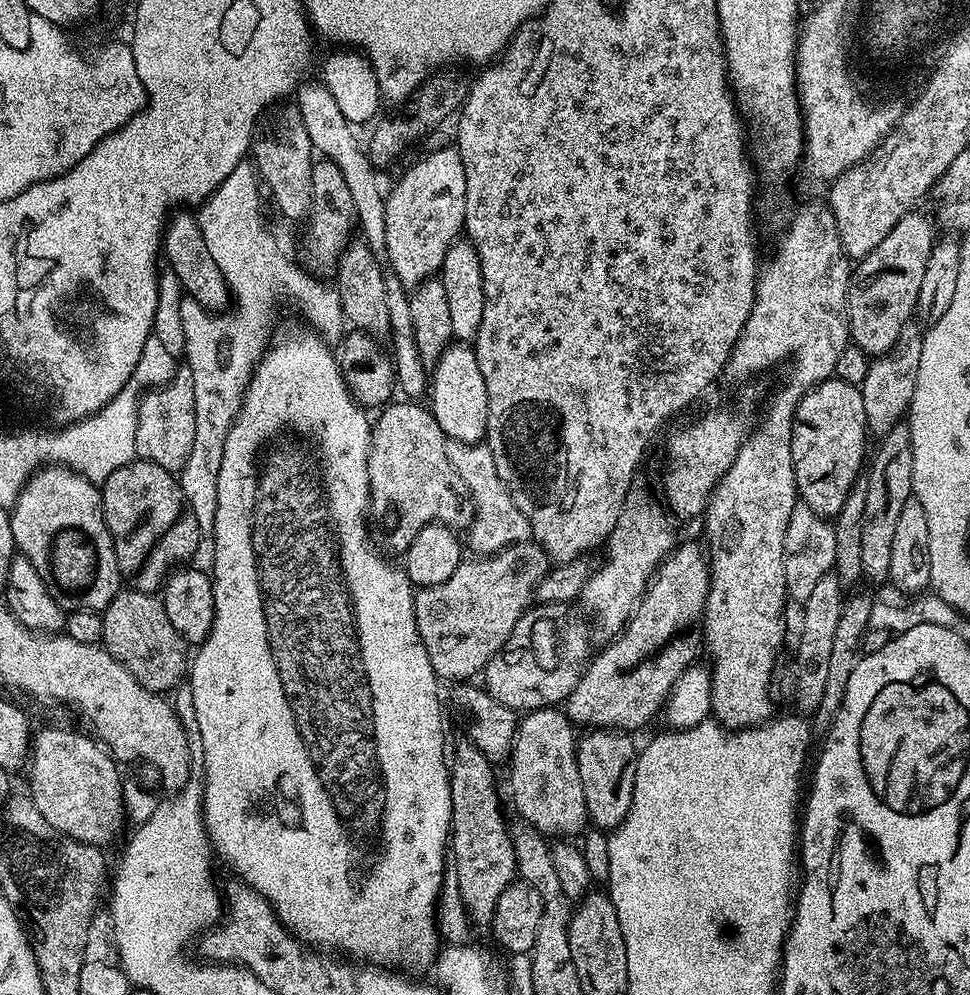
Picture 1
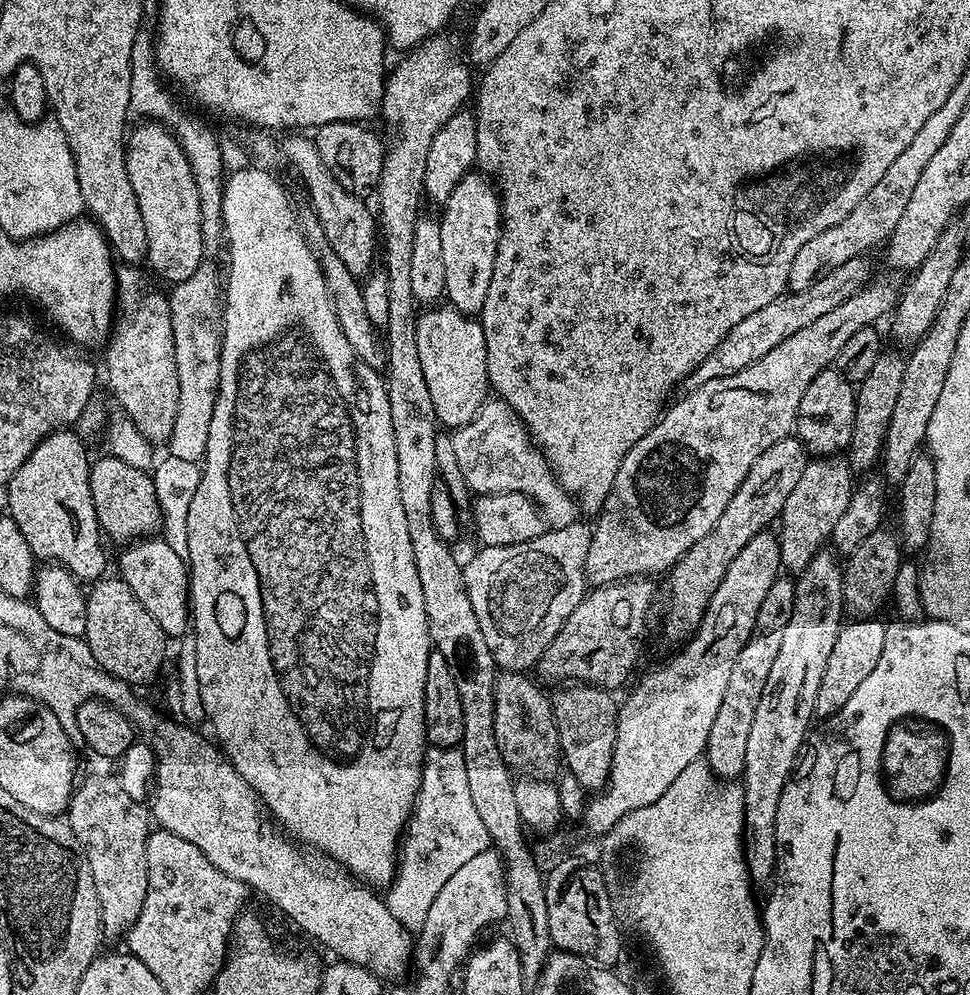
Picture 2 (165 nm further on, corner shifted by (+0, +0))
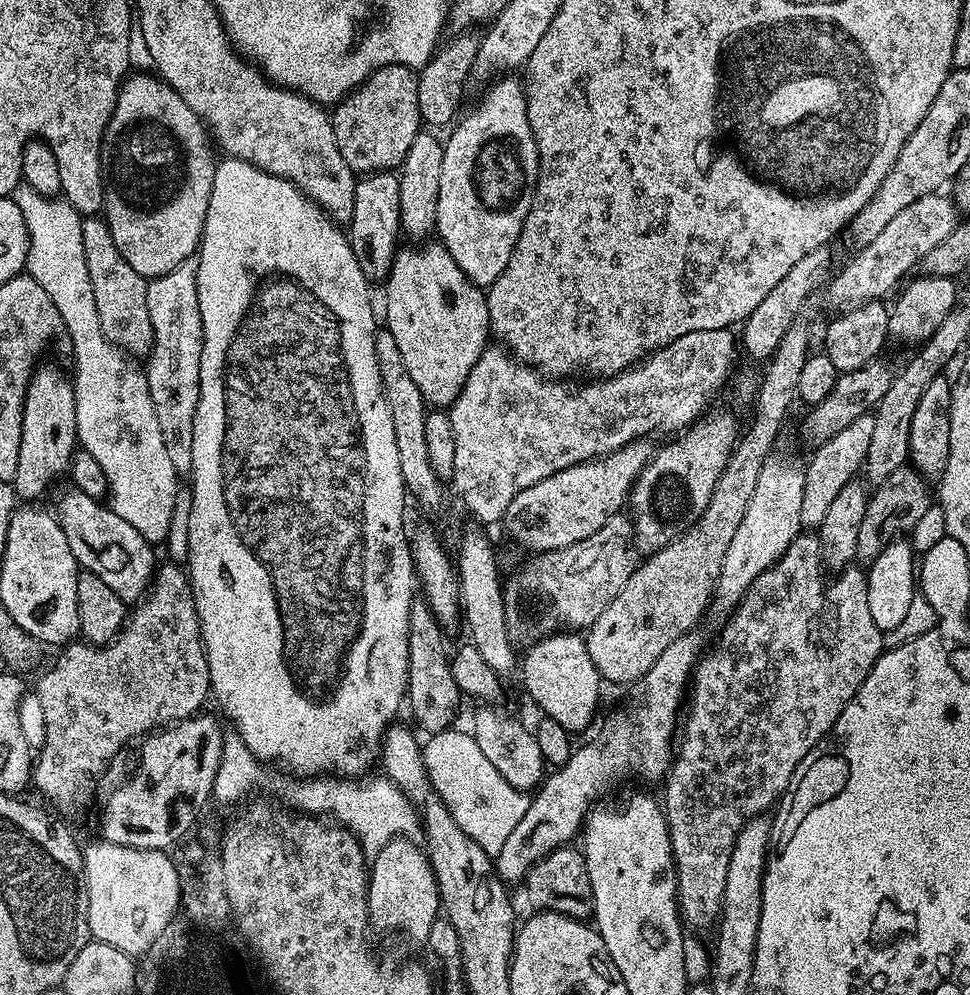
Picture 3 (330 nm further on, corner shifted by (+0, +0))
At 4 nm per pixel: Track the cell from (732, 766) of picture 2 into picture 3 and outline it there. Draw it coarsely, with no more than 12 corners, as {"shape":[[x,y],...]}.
{"shape":[[801,534],[692,673],[662,807],[683,921],[884,651]]}

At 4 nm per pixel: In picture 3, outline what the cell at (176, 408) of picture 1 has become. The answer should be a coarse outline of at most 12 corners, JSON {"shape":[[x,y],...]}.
{"shape":[[99,215],[82,250],[102,334],[132,358],[152,351],[148,280]]}

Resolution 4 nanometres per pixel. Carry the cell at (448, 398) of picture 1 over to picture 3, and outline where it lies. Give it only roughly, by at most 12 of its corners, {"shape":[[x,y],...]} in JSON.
{"shape":[[443,244],[397,251],[386,330],[425,405],[462,394],[488,297]]}

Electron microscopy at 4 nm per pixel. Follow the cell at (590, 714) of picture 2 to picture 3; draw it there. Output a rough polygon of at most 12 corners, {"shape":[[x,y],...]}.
{"shape":[[542,636],[522,656],[528,696],[577,734],[596,716],[587,639]]}

